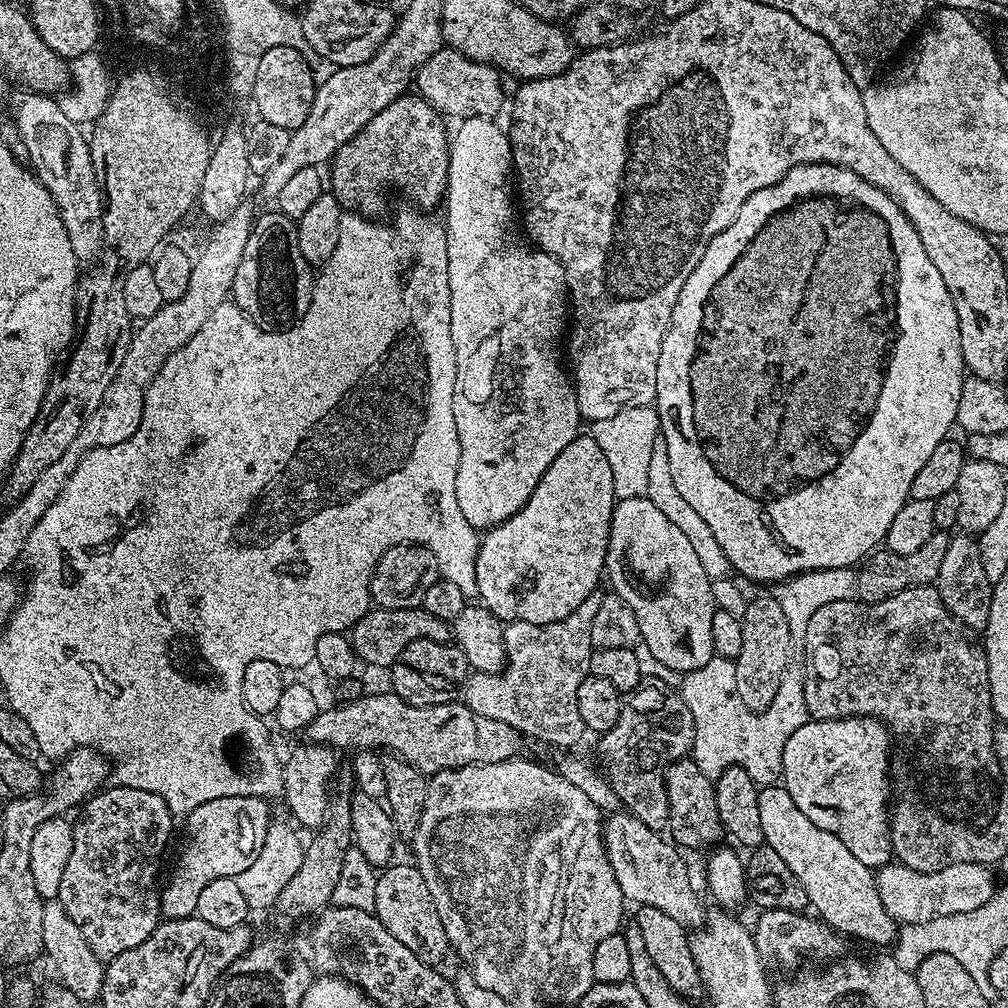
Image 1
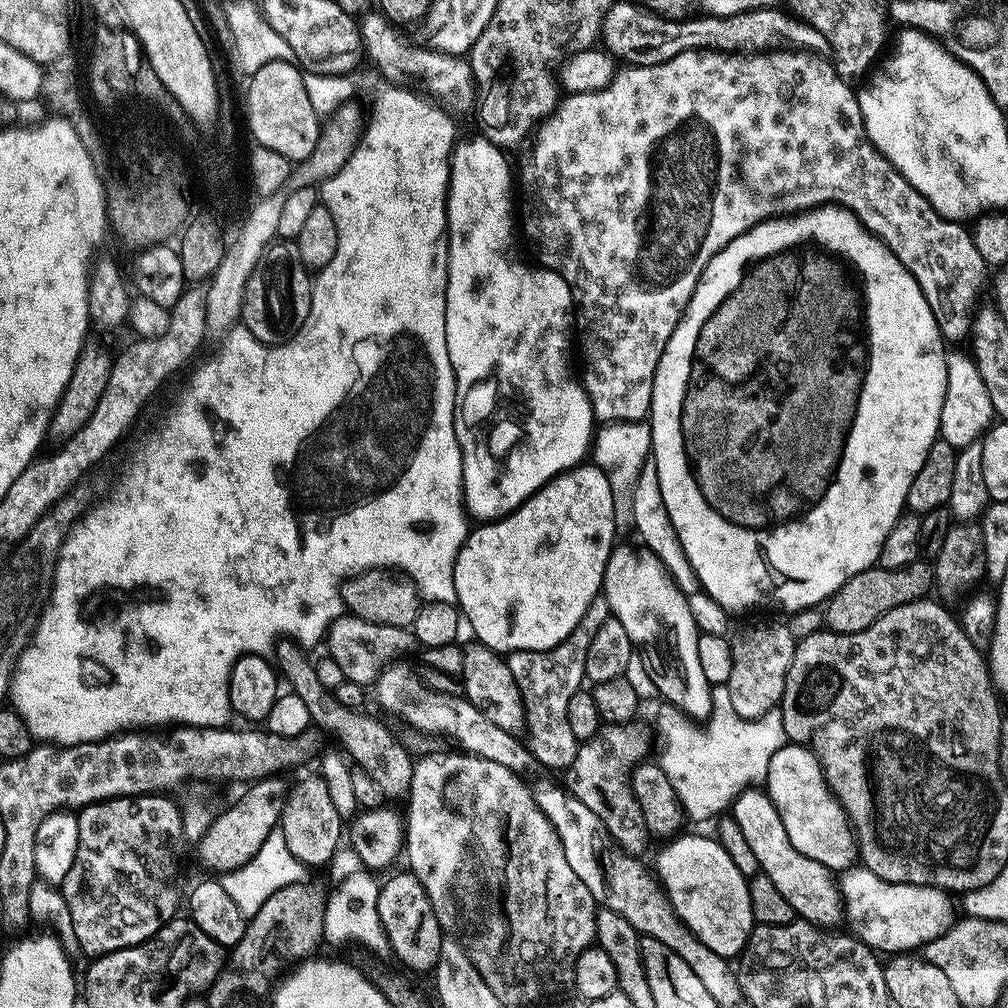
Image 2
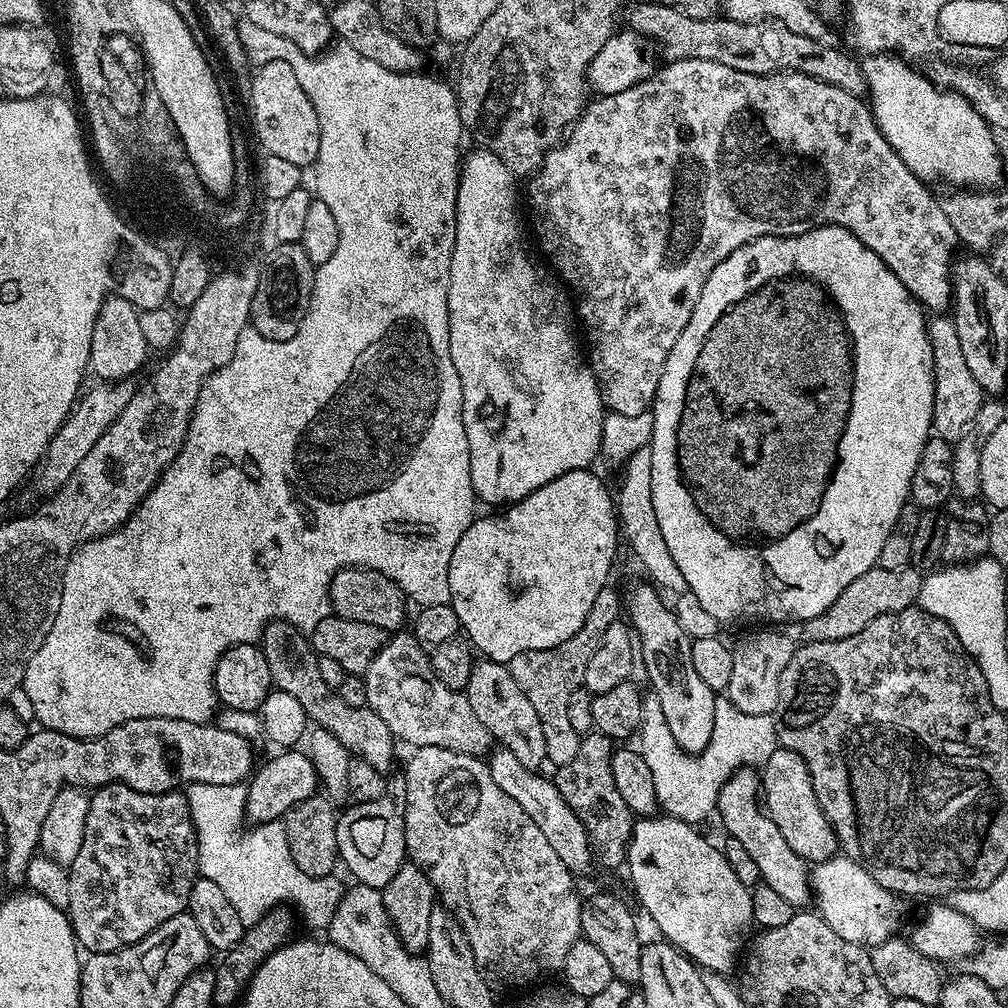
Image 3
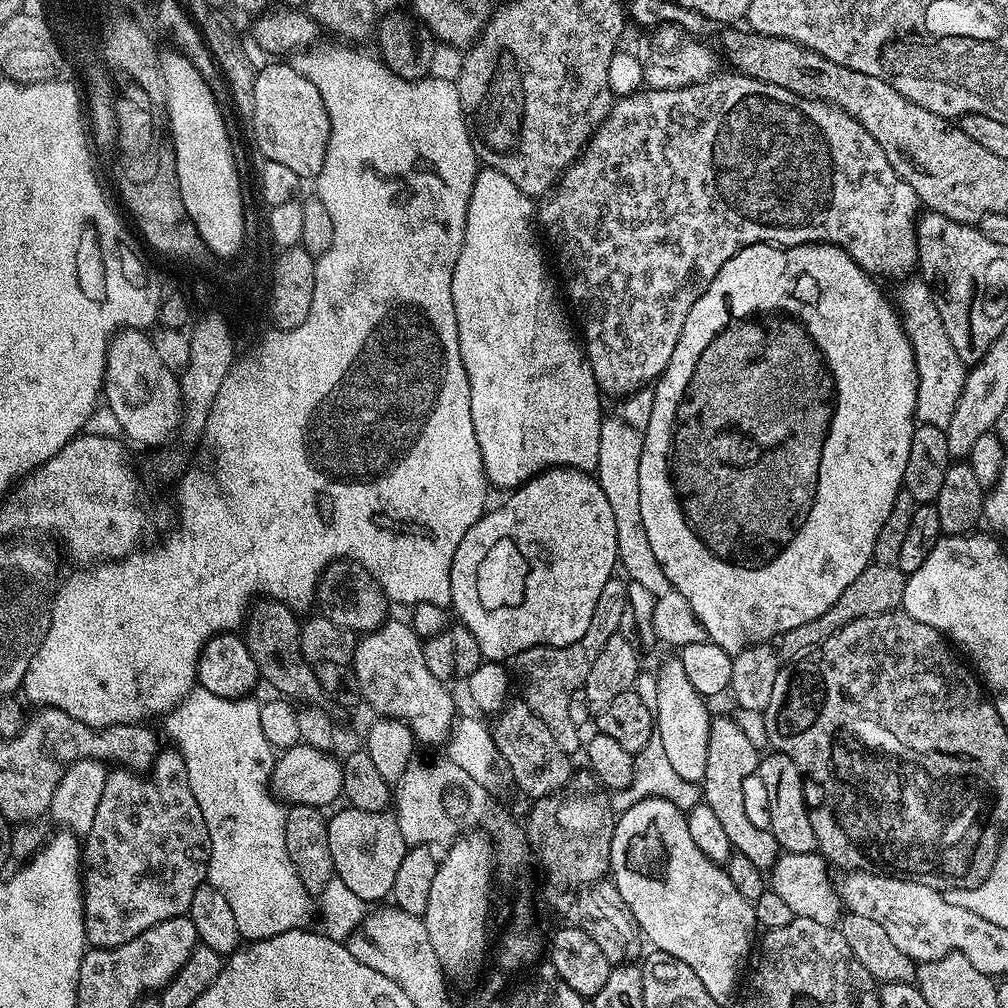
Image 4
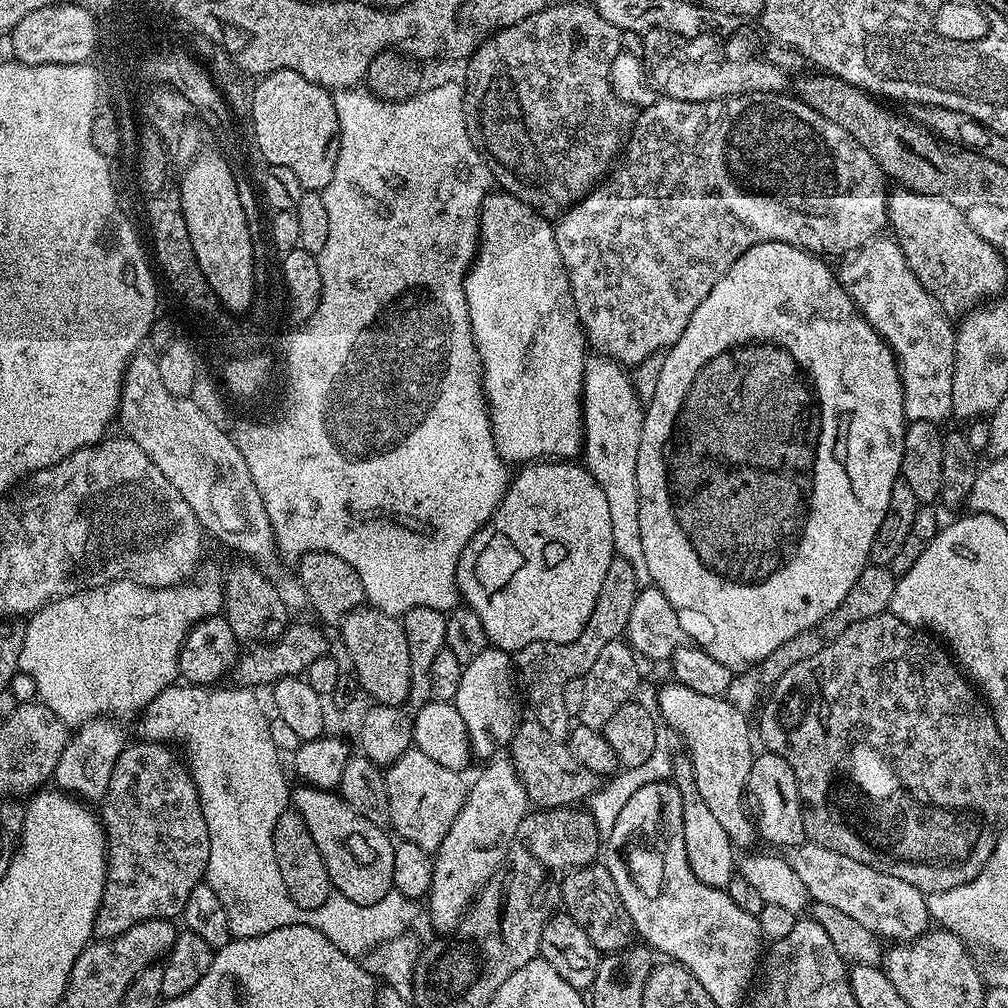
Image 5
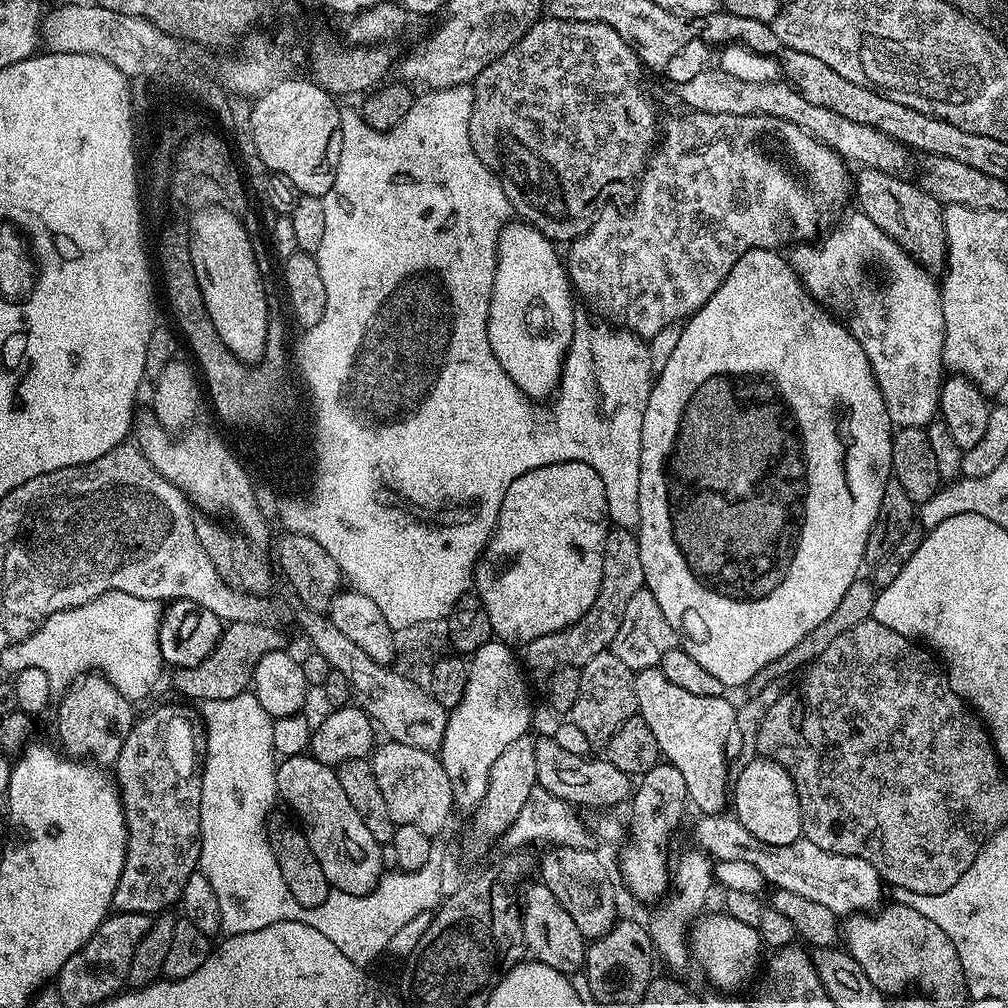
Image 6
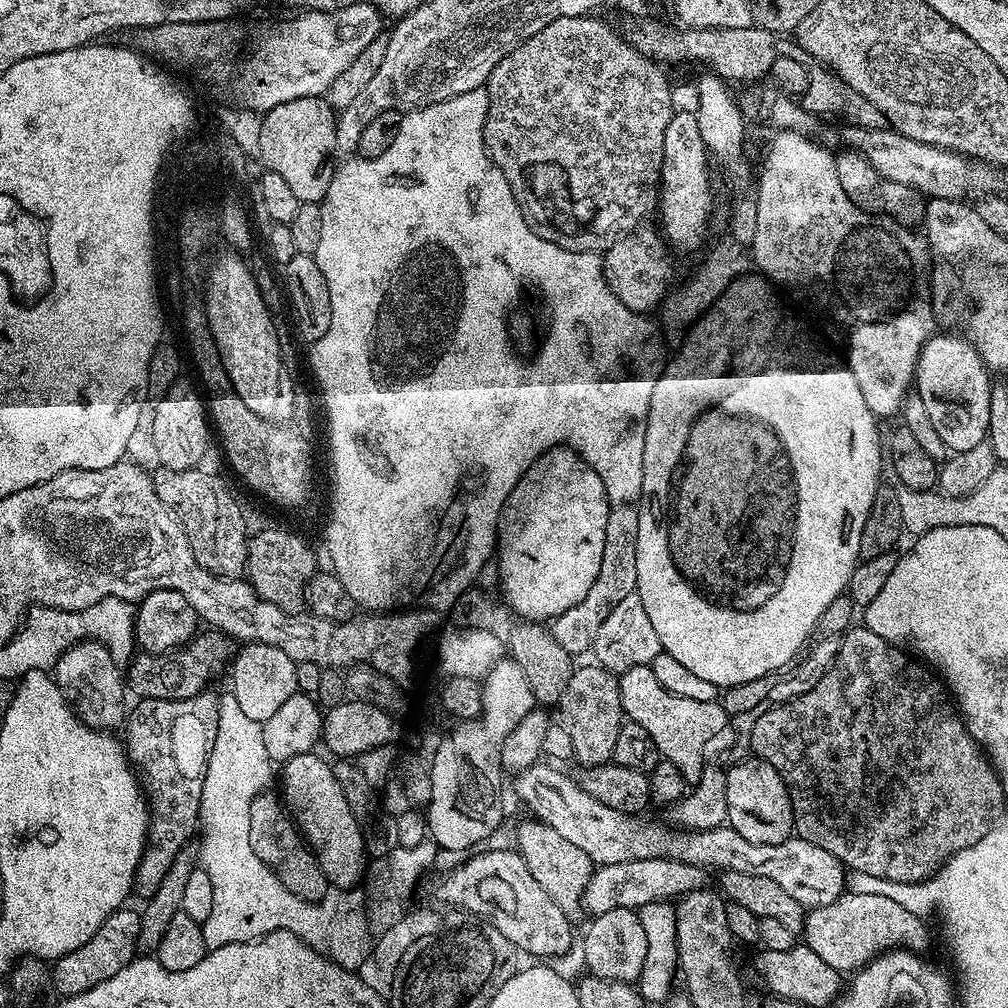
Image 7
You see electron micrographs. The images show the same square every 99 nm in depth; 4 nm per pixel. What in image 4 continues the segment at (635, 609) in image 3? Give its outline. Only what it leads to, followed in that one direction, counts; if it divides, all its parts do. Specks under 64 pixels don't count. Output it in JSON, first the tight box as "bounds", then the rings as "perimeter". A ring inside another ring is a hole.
{"bounds":[654,659,713,782],"perimeter":[[[680,659],[666,661],[656,680],[654,732],[659,739],[663,759],[668,760],[677,774],[682,774],[682,778],[693,782],[703,781],[706,774],[706,754],[713,719],[708,716],[708,708],[704,704],[707,704],[705,697],[700,696],[690,678],[686,678]]]}

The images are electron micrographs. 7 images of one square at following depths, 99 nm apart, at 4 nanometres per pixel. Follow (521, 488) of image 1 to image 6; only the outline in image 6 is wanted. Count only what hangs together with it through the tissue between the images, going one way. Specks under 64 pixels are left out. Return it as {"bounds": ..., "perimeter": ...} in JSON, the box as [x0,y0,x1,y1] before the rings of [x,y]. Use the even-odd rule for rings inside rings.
{"bounds":[488,223,578,402],"perimeter":[[[505,223],[496,243],[496,269],[490,298],[488,337],[490,348],[494,350],[502,370],[510,374],[512,381],[524,391],[529,400],[544,402],[544,399],[547,401],[559,389],[564,360],[568,356],[568,347],[576,333],[574,322],[578,312],[577,309],[572,309],[574,289],[568,279],[568,272],[562,261],[561,253],[560,256],[556,253],[557,245],[545,238],[530,223],[512,223]]]}

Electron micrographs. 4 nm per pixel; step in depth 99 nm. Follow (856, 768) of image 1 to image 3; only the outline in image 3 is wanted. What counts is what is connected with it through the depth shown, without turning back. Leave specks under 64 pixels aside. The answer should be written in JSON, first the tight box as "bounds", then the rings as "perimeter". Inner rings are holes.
{"bounds":[762,746,837,865],"perimeter":[[[778,746],[762,765],[762,804],[774,826],[782,830],[782,838],[786,838],[790,850],[794,850],[794,854],[801,856],[804,861],[818,865],[837,855],[834,830],[822,814],[822,806],[818,806],[806,762],[802,762],[802,758],[794,750]]]}

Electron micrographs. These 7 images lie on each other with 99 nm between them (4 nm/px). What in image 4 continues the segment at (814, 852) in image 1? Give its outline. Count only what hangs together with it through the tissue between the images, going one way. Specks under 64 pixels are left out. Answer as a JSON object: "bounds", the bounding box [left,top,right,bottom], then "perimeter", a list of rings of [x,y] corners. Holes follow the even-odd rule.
{"bounds":[702,716,778,870],"perimeter":[[[716,716],[710,726],[710,740],[706,754],[706,774],[702,781],[703,803],[714,810],[724,829],[726,838],[730,838],[733,849],[745,855],[761,870],[771,869],[778,855],[778,845],[774,834],[763,823],[755,824],[744,809],[744,783],[757,775],[762,759],[756,753],[752,740],[728,716]]]}

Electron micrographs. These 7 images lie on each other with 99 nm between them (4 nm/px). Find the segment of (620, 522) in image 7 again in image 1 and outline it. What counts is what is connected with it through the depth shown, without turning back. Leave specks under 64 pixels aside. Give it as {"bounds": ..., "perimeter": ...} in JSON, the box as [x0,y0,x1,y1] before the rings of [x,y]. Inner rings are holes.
{"bounds":[463,589,605,750],"perimeter":[[[601,589],[591,592],[590,596],[566,618],[553,624],[530,624],[521,620],[514,620],[504,624],[504,671],[495,674],[472,672],[468,683],[463,685],[463,703],[470,710],[482,714],[486,718],[494,718],[498,722],[506,722],[521,737],[533,736],[544,744],[553,744],[562,750],[572,750],[583,736],[586,729],[582,718],[578,714],[578,686],[590,674],[590,658],[593,646],[590,642],[590,626],[594,626],[595,615],[602,606],[605,593]]]}

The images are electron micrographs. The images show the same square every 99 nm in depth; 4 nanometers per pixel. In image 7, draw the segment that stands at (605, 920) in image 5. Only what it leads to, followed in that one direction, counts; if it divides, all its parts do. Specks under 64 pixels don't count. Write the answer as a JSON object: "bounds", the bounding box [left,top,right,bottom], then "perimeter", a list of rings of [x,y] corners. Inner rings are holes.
{"bounds":[514,818,594,922],"perimeter":[[[528,818],[520,829],[515,829],[514,844],[530,869],[530,874],[534,874],[538,886],[542,886],[542,890],[546,890],[546,894],[554,898],[558,910],[562,910],[562,914],[566,914],[566,918],[573,922],[579,922],[586,916],[584,895],[594,871],[592,859],[579,846],[562,838],[558,830],[541,824],[535,818]]]}

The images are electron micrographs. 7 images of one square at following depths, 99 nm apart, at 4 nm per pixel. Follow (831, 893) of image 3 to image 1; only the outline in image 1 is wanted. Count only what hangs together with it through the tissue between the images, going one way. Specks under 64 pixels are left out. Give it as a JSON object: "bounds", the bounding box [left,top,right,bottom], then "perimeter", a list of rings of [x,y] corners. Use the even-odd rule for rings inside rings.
{"bounds":[875,862,998,925],"perimeter":[[[889,862],[875,873],[876,889],[897,925],[921,924],[950,914],[966,914],[966,910],[978,910],[996,895],[998,883],[992,877],[993,869],[983,864],[959,864],[946,866],[937,872],[910,870],[905,864]]]}

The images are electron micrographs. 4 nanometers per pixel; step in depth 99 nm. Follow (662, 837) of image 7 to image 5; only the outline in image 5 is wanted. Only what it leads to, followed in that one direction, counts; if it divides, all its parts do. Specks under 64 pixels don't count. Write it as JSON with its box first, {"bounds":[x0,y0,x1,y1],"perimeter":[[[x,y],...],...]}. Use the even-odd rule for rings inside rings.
{"bounds":[786,842,930,941],"perimeter":[[[811,842],[787,849],[786,859],[794,874],[802,878],[802,886],[815,903],[842,910],[842,914],[854,918],[854,922],[862,922],[866,930],[875,932],[885,941],[917,940],[929,931],[930,917],[925,893],[910,886],[910,882],[882,874],[874,870],[874,866],[854,862],[854,858],[846,858],[846,854],[838,854],[838,850],[826,850]]]}

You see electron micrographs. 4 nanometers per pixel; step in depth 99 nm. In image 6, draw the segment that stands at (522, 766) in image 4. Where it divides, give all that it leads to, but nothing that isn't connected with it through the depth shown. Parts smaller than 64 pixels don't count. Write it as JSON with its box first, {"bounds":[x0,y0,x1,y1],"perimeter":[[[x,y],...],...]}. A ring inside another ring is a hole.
{"bounds":[534,738,634,808],"perimeter":[[[554,738],[536,740],[534,766],[538,766],[536,783],[563,800],[569,806],[585,804],[588,808],[616,808],[627,801],[634,791],[633,777],[627,776],[618,766],[614,766],[606,758],[592,761],[588,756],[570,754],[558,746]]]}

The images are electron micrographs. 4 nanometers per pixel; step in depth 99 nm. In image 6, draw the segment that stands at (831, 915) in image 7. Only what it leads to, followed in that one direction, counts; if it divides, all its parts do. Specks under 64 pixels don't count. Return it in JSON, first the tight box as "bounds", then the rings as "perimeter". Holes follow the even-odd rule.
{"bounds":[842,902,965,1005],"perimeter":[[[888,902],[871,914],[853,914],[847,917],[842,924],[842,944],[848,955],[854,958],[854,962],[862,966],[866,978],[874,982],[879,992],[900,994],[907,989],[904,988],[907,984],[913,984],[916,987],[913,989],[919,990],[937,1005],[956,1004],[960,999],[965,999],[964,971],[958,962],[958,952],[954,950],[954,944],[950,942],[950,938],[946,938],[942,926],[930,922],[930,918],[918,914],[918,910],[910,906]]]}

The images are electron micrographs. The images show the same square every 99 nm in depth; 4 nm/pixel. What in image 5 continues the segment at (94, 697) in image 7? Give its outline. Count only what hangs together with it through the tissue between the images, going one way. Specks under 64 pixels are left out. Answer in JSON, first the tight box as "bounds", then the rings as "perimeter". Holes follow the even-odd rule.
{"bounds":[54,716,126,802],"perimeter":[[[97,716],[94,720],[83,721],[69,735],[66,750],[62,750],[62,758],[58,758],[54,777],[55,783],[63,791],[70,792],[85,802],[103,801],[106,786],[110,786],[114,762],[118,762],[118,754],[122,754],[122,750],[126,747],[124,732],[116,724],[119,723],[115,719]]]}

